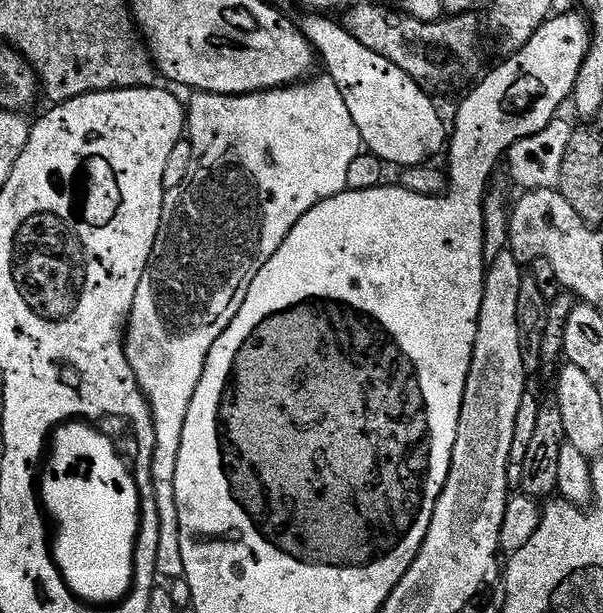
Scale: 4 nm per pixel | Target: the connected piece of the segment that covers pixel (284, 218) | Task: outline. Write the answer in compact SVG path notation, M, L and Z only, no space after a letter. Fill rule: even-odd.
M320 74L317 80L290 84L286 88L271 88L269 92L251 92L245 96L219 96L213 92L201 92L193 95L192 105L186 108L186 136L192 143L193 160L189 173L180 185L165 191L164 205L162 206L162 222L158 226L158 238L154 238L154 250L148 259L146 270L142 274L142 282L138 282L138 294L134 294L134 306L126 329L126 351L128 361L136 375L138 386L144 391L148 405L152 407L152 421L154 422L154 442L152 458L152 478L154 480L154 499L158 504L159 531L158 534L158 562L156 575L165 581L172 581L183 577L182 566L182 538L178 526L178 502L174 498L174 474L178 470L178 450L182 444L182 430L186 426L186 414L190 410L190 402L194 398L194 390L198 390L198 382L204 373L210 350L214 342L234 322L238 310L242 310L242 302L246 302L246 294L262 266L274 258L278 246L286 242L286 234L294 230L294 226L306 213L314 210L322 202L337 196L346 189L346 174L350 171L350 162L362 154L362 145L358 126L354 126L354 118L350 118L350 110L346 110L346 102L342 102L342 94L338 86L327 74Z

